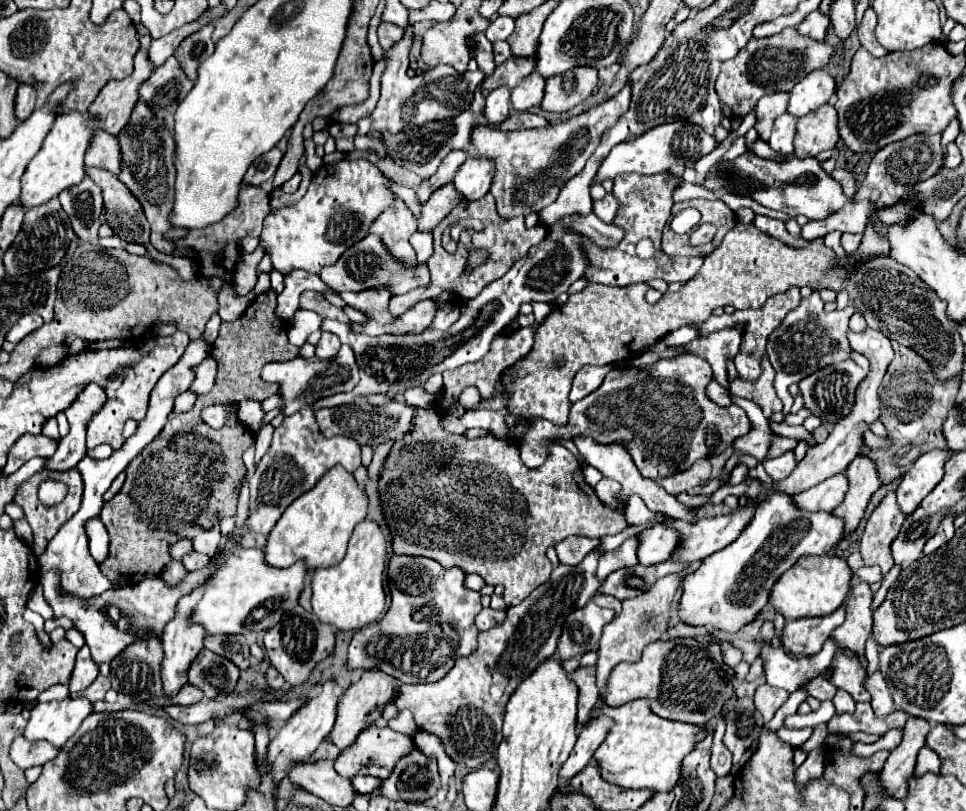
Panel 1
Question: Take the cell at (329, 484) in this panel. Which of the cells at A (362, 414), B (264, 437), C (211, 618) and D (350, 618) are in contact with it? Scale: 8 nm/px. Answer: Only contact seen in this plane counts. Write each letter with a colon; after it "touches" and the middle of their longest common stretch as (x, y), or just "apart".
A: apart
B: apart
C: touches (284, 567)
D: touches (345, 552)

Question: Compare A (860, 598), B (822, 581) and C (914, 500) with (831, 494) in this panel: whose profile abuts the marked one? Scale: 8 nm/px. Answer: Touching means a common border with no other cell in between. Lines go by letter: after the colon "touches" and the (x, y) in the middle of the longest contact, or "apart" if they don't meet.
A: apart
B: apart
C: apart

